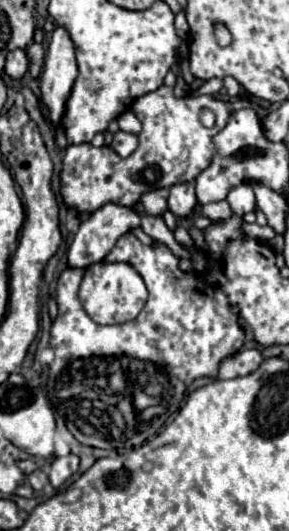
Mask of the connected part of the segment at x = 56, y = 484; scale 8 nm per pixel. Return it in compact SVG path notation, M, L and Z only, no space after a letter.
M66 455L66 457L56 457L52 461L52 471L50 471L50 483L54 489L60 489L74 473L78 471L78 457L76 455Z

